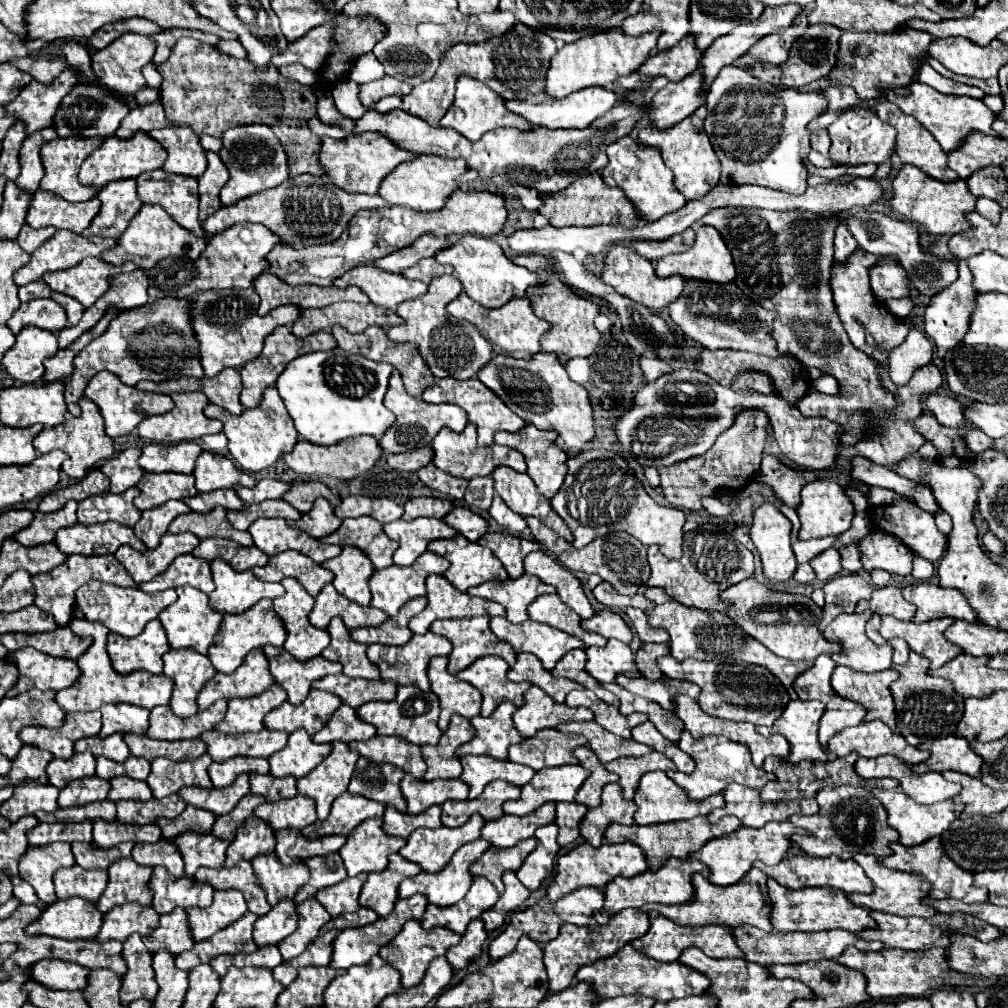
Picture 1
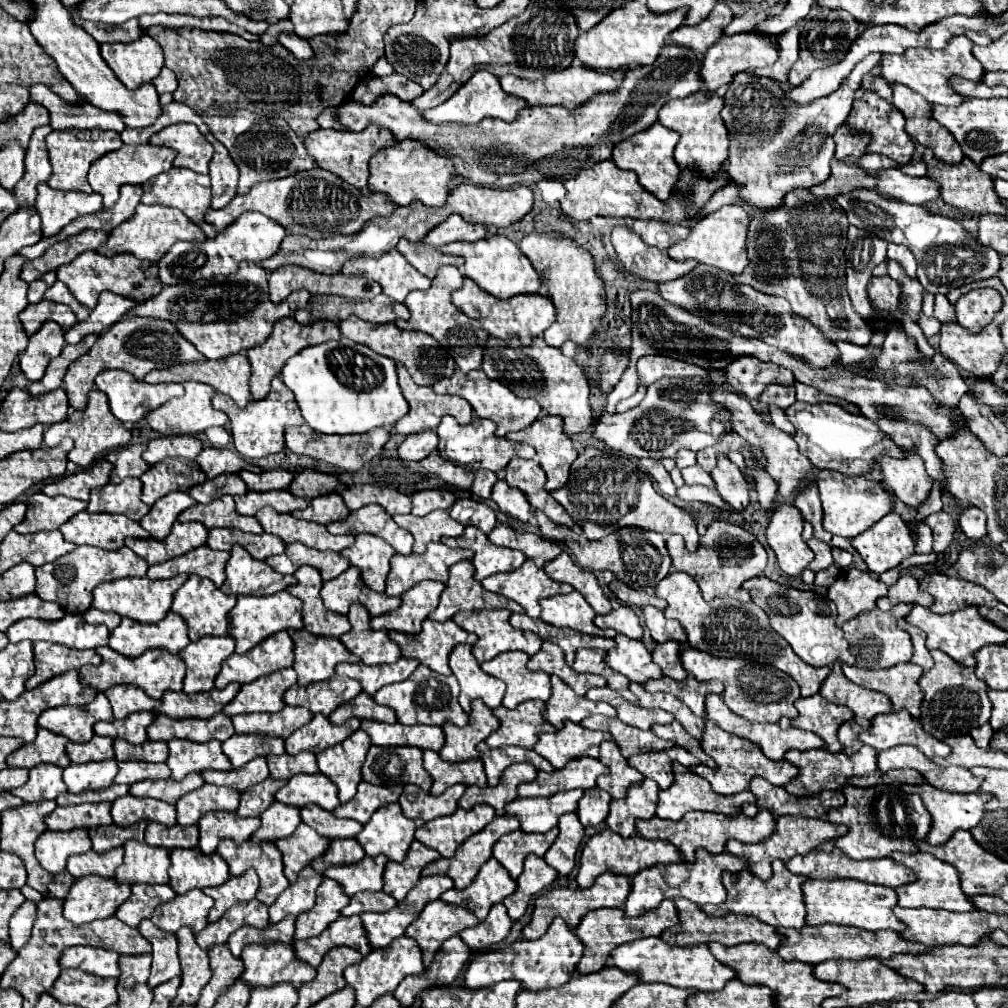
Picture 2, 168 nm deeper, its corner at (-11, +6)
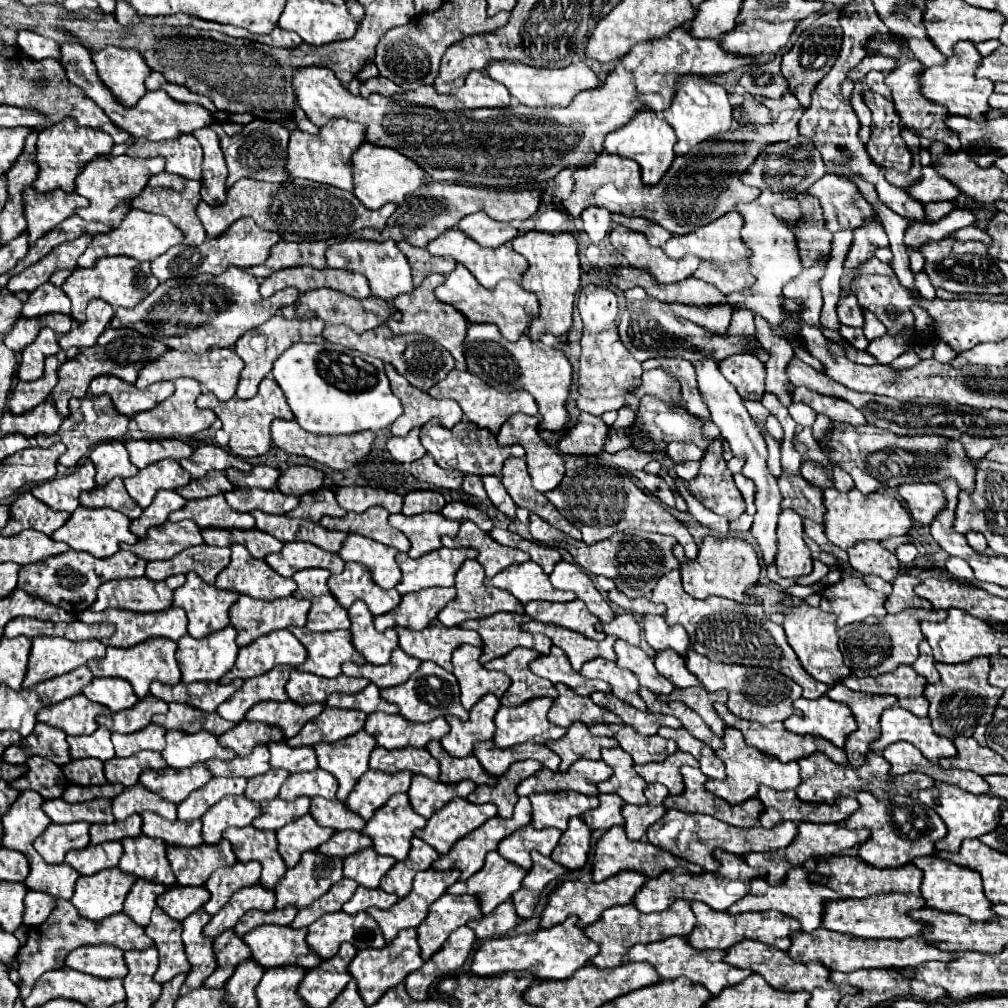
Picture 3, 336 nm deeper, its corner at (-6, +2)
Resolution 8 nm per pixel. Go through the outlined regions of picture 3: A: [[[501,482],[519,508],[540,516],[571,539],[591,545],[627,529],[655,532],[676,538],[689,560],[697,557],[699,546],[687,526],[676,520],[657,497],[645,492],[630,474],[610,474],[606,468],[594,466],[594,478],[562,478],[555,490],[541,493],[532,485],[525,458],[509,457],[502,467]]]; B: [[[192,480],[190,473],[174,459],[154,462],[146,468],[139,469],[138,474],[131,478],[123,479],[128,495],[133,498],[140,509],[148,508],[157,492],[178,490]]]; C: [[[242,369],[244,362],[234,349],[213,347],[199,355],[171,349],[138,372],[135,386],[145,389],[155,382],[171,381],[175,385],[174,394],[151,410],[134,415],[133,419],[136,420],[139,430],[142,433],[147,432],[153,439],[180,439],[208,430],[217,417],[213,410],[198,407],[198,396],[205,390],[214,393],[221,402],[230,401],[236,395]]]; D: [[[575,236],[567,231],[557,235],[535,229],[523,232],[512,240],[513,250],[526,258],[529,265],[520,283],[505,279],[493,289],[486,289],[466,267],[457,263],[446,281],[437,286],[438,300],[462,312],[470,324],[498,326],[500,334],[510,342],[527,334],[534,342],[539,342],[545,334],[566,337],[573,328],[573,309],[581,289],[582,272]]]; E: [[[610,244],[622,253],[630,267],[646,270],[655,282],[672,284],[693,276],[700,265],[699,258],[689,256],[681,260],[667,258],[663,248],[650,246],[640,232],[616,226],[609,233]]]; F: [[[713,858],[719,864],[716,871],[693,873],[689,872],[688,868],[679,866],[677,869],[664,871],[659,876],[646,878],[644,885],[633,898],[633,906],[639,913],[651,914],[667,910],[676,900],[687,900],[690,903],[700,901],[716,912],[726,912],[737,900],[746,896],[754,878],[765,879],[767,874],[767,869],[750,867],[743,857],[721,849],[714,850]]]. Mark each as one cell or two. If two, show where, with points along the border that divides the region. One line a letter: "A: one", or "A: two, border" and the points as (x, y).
A: two, border (545, 493), (544, 496), (579, 531), (581, 540)
B: one
C: two, border (174, 382), (178, 377), (192, 377), (204, 389)
D: two, border (520, 283), (537, 297), (538, 302), (538, 312), (530, 322), (528, 333)
E: one
F: one

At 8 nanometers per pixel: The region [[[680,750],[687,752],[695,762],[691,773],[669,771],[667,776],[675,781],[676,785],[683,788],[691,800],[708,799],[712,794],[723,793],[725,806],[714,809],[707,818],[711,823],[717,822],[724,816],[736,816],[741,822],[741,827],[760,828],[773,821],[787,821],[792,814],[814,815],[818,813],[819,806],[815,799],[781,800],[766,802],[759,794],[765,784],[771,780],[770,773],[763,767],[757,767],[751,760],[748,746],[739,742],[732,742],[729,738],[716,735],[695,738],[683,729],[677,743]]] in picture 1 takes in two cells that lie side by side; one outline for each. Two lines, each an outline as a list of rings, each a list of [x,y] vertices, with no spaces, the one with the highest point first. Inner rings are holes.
[[[683,729],[677,746],[694,759],[695,767],[691,773],[682,773],[675,770],[669,771],[667,776],[671,777],[676,785],[683,788],[687,796],[691,797],[691,800],[700,801],[708,799],[708,796],[712,794],[723,793],[730,783],[741,784],[760,791],[771,780],[770,773],[765,772],[763,767],[754,765],[748,746],[739,742],[732,742],[729,738],[716,735],[695,738]]]
[[[730,783],[723,791],[725,806],[714,809],[707,818],[711,823],[724,816],[736,816],[741,827],[760,828],[773,821],[787,821],[792,814],[814,815],[819,806],[815,799],[766,802],[754,788]]]

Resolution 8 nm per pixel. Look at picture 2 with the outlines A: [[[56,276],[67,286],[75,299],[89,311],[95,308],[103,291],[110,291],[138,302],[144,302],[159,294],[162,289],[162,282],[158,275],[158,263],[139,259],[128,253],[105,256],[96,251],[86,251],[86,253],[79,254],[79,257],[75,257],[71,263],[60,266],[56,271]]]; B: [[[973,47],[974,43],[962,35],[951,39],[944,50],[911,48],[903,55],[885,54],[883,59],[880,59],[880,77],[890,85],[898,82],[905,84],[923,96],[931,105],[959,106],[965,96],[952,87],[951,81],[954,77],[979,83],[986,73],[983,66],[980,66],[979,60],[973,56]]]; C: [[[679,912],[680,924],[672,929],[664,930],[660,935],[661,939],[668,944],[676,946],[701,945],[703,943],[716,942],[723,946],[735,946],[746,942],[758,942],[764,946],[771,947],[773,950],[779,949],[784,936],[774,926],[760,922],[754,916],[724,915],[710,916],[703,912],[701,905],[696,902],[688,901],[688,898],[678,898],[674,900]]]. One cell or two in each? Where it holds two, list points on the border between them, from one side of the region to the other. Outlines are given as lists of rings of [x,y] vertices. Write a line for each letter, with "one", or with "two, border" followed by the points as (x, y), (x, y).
A: one
B: one
C: one

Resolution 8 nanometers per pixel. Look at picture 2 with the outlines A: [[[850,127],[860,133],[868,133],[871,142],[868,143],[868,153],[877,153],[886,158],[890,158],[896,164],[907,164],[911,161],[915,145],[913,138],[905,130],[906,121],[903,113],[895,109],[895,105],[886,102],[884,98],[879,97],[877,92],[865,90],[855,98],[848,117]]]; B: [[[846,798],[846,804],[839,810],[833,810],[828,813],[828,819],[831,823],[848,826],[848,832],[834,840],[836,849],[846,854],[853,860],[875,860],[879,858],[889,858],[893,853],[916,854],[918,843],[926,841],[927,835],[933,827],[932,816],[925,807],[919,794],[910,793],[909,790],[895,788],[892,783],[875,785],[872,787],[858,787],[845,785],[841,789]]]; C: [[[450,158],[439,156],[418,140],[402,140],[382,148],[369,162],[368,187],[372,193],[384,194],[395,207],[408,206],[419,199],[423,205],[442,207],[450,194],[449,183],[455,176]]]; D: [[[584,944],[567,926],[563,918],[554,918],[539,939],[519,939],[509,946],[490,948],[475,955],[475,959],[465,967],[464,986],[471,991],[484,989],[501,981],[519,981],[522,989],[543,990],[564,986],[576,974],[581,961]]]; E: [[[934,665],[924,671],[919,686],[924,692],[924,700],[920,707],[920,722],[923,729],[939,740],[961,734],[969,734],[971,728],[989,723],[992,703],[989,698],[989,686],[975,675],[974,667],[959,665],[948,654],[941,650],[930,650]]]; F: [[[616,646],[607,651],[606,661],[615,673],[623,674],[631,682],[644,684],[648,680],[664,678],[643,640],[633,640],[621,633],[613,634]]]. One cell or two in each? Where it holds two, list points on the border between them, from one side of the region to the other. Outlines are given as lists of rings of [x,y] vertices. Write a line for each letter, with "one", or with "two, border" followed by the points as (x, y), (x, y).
A: one
B: one
C: one
D: one
E: one
F: one

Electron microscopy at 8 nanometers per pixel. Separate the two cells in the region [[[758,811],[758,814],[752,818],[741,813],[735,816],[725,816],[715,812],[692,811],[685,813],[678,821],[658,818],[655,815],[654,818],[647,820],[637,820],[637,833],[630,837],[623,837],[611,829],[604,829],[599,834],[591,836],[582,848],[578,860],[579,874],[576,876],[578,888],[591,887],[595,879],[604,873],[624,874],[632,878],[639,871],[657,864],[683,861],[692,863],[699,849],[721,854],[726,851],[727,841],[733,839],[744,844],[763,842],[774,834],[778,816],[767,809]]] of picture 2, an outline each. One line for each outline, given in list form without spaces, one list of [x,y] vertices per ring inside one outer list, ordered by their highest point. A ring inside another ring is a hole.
[[[759,809],[754,817],[745,816],[741,813],[735,816],[725,816],[715,812],[692,811],[685,813],[678,821],[669,819],[648,818],[647,820],[637,820],[636,835],[647,839],[663,840],[670,842],[680,850],[685,857],[685,861],[693,862],[696,859],[696,852],[699,849],[706,849],[708,852],[721,854],[726,851],[727,841],[738,840],[744,844],[755,844],[763,842],[771,837],[776,830],[777,815],[770,810]]]
[[[604,829],[602,832],[591,836],[584,844],[580,854],[579,874],[576,883],[579,889],[589,888],[600,874],[614,873],[624,874],[631,878],[639,871],[651,868],[657,864],[680,863],[685,861],[685,857],[676,846],[663,840],[647,839],[638,835],[623,837],[611,829]]]

